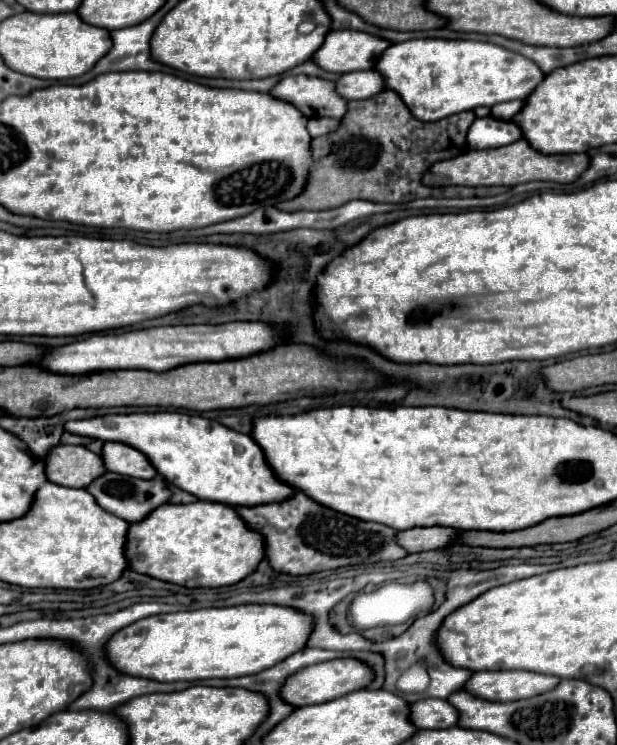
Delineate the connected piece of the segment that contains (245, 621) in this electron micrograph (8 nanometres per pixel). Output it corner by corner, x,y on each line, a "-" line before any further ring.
241,604
229,608
201,608
143,618
119,630
107,642
111,664
125,674
159,682
237,678
263,672
307,646
313,616
277,604

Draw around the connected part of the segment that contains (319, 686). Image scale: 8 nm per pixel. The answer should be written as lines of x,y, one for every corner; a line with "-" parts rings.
339,658
339,660
313,664
313,666
307,666
307,668
299,670
297,674
287,678
281,692
283,692
283,698
289,704
301,708
301,706
307,706
307,704
323,704
323,702
341,698
349,692
357,692
361,688
367,688
373,680
375,680
375,672
369,664
365,664
357,658

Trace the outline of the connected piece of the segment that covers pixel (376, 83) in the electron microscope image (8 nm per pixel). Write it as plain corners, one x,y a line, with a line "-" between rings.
375,68
349,72
339,78
337,90
347,100
363,100
371,98
371,94
379,94
379,90
385,90
385,78

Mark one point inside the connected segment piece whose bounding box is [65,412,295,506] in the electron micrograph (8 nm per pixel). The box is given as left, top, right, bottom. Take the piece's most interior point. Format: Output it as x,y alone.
206,459

